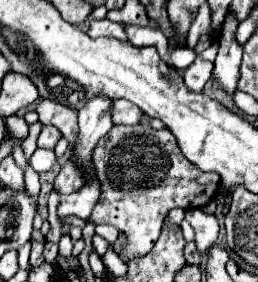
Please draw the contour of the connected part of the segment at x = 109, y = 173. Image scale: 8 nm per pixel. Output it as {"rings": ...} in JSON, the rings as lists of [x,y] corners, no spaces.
{"rings":[[[147,122],[137,124],[137,126],[113,126],[107,132],[107,136],[103,136],[97,142],[97,146],[93,148],[93,162],[97,162],[95,174],[101,182],[103,192],[89,218],[95,224],[111,224],[119,232],[127,234],[127,248],[119,254],[123,262],[127,262],[135,256],[143,256],[153,248],[153,244],[161,232],[161,222],[165,220],[165,216],[171,208],[185,208],[185,210],[201,208],[213,200],[213,196],[217,194],[217,186],[219,186],[219,174],[203,172],[203,170],[195,168],[195,164],[191,164],[183,156],[183,152],[179,152],[177,140],[175,140],[175,136],[171,136],[169,130],[155,130]]]}

